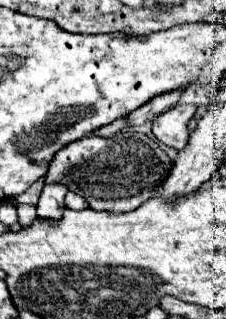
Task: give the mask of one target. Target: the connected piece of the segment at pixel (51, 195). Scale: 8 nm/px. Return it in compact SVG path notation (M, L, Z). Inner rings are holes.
M45 185L41 199L37 203L37 217L39 219L49 219L49 221L59 221L65 211L65 197L67 189L63 185Z

